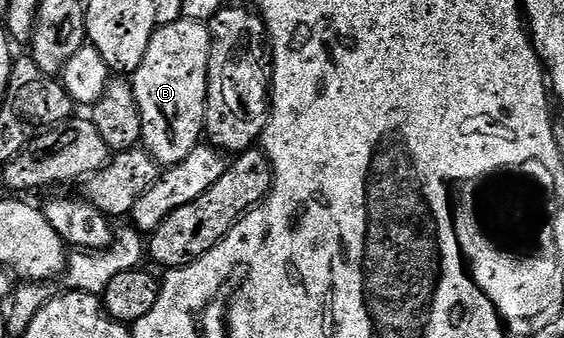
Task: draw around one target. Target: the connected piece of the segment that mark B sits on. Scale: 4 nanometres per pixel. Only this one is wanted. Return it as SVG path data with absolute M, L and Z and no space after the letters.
M180 19L160 25L153 39L149 39L149 51L145 51L141 67L133 74L131 86L141 111L141 145L160 166L181 163L193 147L201 144L210 50L211 30L204 22Z

